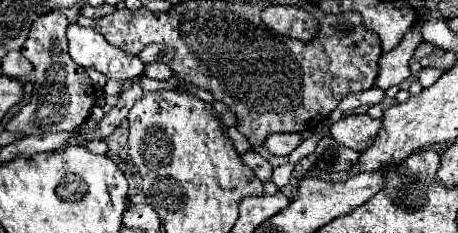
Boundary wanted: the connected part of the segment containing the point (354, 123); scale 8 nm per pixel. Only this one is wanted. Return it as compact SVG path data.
M351 114L335 122L329 132L339 144L363 152L373 144L379 128L381 120L373 120L367 114Z

